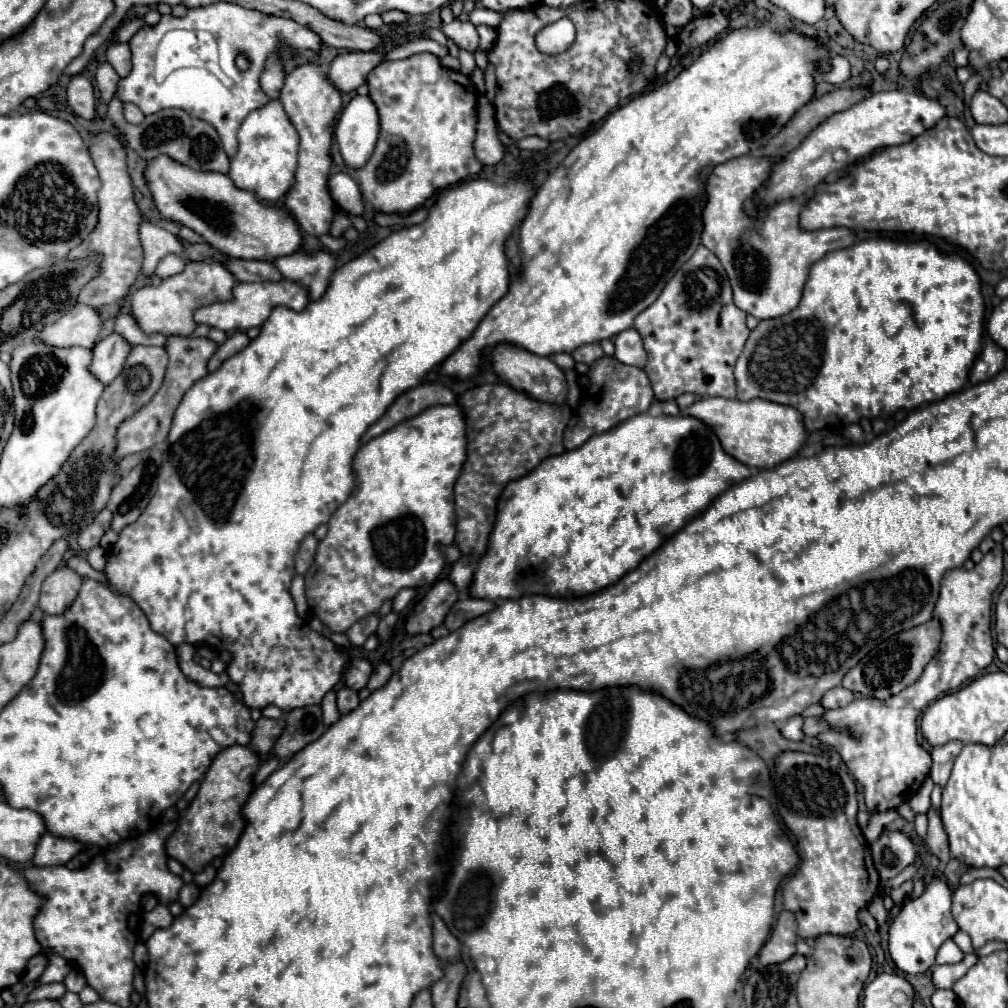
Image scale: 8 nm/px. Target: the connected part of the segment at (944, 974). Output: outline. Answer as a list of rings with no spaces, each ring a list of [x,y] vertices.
[[[965,954],[965,958],[957,964],[943,964],[937,966],[933,972],[933,982],[937,988],[951,988],[973,964],[975,964],[977,956],[975,954]]]

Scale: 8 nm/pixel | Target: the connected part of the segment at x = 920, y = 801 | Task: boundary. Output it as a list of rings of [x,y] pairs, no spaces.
[[[925,778],[923,786],[919,788],[919,792],[909,800],[913,812],[919,814],[919,812],[927,812],[927,810],[931,808],[931,802],[929,802],[929,794],[931,794],[931,790],[933,790],[933,780],[931,780],[931,778]]]

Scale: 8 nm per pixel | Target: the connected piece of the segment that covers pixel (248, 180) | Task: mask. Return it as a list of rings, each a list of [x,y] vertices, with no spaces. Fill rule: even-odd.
[[[271,100],[259,110],[253,110],[239,128],[237,134],[239,150],[231,158],[229,178],[241,190],[253,192],[261,202],[277,202],[281,200],[289,186],[293,184],[293,174],[297,168],[297,152],[299,152],[299,136],[289,122],[279,100]]]

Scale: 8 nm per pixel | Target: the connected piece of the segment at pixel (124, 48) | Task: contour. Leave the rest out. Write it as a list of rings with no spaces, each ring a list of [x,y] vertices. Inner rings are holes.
[[[115,42],[107,48],[107,62],[115,68],[119,76],[127,76],[131,70],[131,52],[127,44]]]

